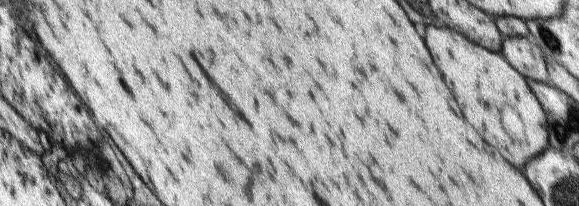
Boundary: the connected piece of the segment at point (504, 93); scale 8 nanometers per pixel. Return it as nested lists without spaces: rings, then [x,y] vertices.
[[[429,25],[424,39],[432,59],[450,91],[456,95],[462,113],[474,123],[474,129],[482,131],[486,143],[504,159],[510,159],[514,167],[524,167],[530,159],[540,155],[548,147],[546,112],[526,85],[526,79],[501,53],[488,51],[444,25]]]

